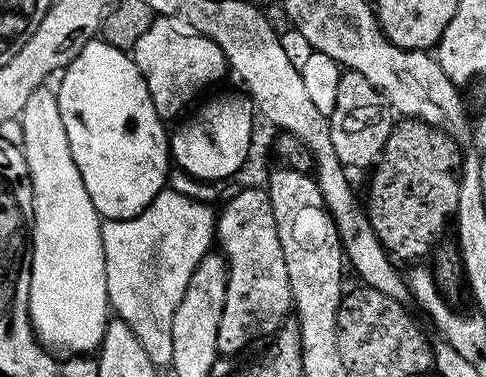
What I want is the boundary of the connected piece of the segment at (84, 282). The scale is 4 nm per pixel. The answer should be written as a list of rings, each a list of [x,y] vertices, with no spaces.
[[[49,87],[33,92],[31,99],[27,99],[27,107],[23,107],[19,120],[22,125],[19,148],[25,155],[29,178],[33,184],[29,322],[33,325],[37,340],[50,350],[60,351],[65,355],[89,355],[100,350],[105,325],[111,319],[101,238],[103,218],[91,203],[91,195],[87,195],[87,187],[83,187],[83,175],[79,175],[79,167],[75,167],[71,159],[67,131],[63,131],[56,92]]]

